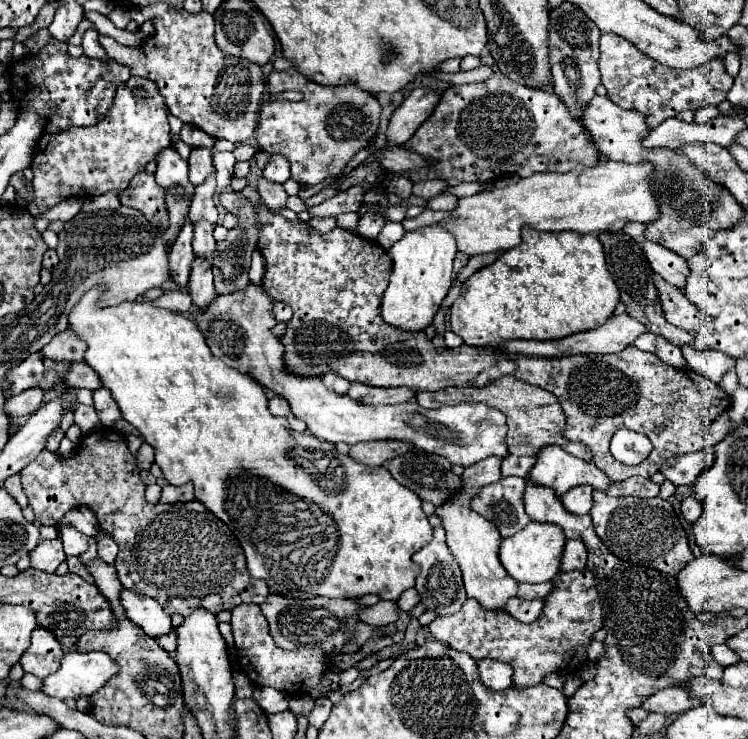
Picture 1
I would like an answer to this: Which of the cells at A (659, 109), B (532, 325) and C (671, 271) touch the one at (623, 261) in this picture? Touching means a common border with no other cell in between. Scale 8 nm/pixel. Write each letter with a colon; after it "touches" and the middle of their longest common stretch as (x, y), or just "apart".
A: apart
B: touches (608, 268)
C: touches (645, 256)

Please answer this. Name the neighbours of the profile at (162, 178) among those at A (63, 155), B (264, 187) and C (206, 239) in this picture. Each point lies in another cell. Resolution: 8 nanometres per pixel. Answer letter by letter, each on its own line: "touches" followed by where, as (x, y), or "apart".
A: touches (162, 151)
B: apart
C: apart

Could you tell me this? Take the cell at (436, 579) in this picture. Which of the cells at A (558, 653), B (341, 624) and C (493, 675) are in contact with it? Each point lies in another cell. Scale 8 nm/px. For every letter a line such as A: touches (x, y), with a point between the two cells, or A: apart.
A: touches (454, 612)
B: apart
C: apart

